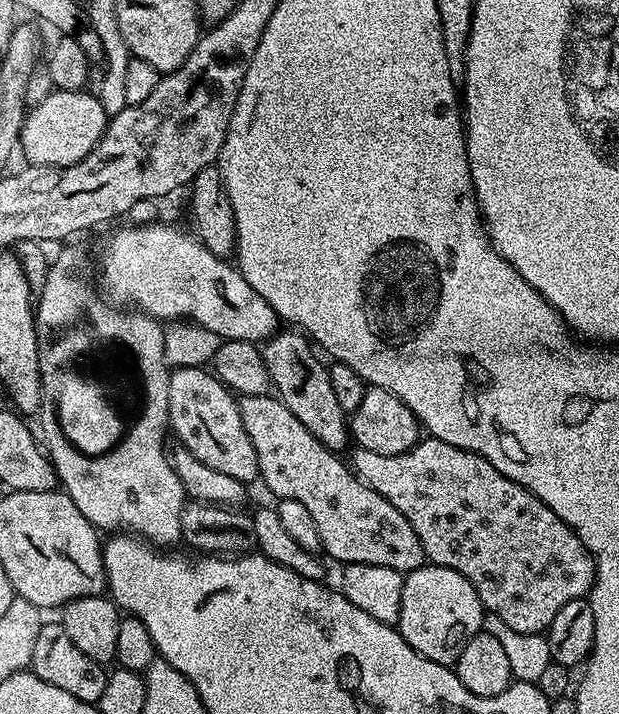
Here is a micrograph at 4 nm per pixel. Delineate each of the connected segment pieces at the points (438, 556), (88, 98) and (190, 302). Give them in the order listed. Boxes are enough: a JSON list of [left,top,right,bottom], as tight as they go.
[[350,439,597,634],[18,90,108,168],[100,224,278,340]]

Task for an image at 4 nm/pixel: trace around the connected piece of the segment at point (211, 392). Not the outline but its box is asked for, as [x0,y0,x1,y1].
[168,368,260,482]

